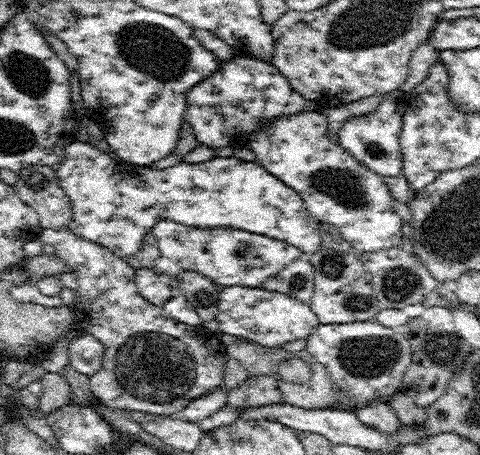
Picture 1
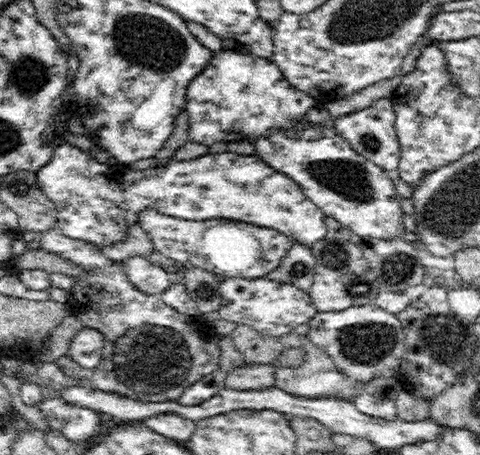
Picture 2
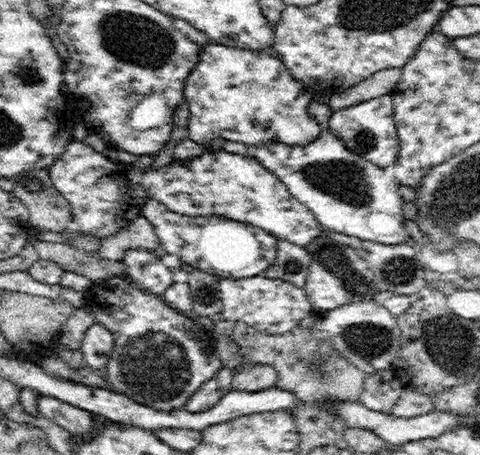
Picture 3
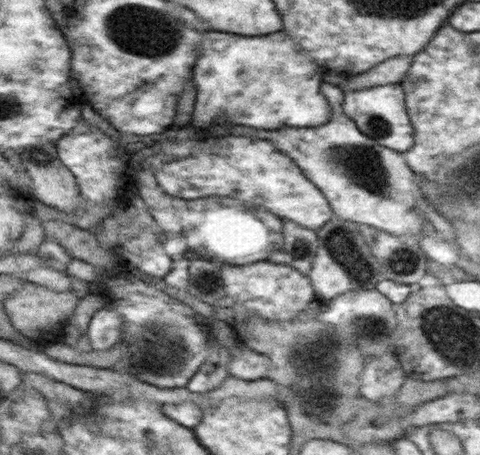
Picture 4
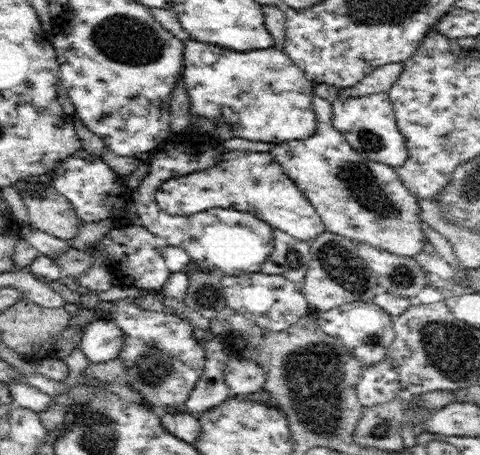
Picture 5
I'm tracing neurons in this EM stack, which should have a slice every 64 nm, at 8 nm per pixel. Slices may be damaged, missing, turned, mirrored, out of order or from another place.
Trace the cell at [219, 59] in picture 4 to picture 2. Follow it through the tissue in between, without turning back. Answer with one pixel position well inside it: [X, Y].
[243, 97]

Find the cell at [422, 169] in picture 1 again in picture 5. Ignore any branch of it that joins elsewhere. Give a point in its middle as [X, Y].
[448, 101]

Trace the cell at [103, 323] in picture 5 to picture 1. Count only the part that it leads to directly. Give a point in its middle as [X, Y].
[86, 354]

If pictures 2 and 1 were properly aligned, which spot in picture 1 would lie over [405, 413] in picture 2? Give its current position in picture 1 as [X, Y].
[407, 419]

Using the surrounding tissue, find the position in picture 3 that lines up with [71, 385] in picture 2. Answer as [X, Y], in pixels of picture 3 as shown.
[76, 385]

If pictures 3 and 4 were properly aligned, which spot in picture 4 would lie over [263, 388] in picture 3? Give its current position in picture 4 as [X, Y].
[261, 378]

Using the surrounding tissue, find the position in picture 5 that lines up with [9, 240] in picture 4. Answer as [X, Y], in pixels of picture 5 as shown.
[1, 262]

